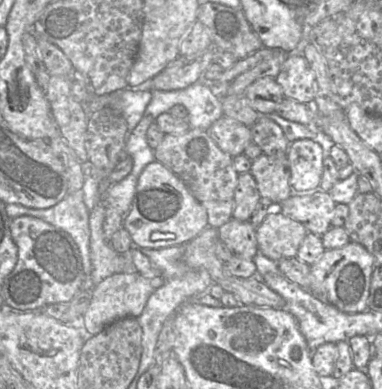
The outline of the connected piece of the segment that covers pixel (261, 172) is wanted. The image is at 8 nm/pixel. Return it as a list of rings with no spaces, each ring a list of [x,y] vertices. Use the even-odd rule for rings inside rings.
[[[262,153],[252,161],[249,172],[256,181],[261,198],[273,205],[280,205],[292,195],[287,154],[269,156]]]

